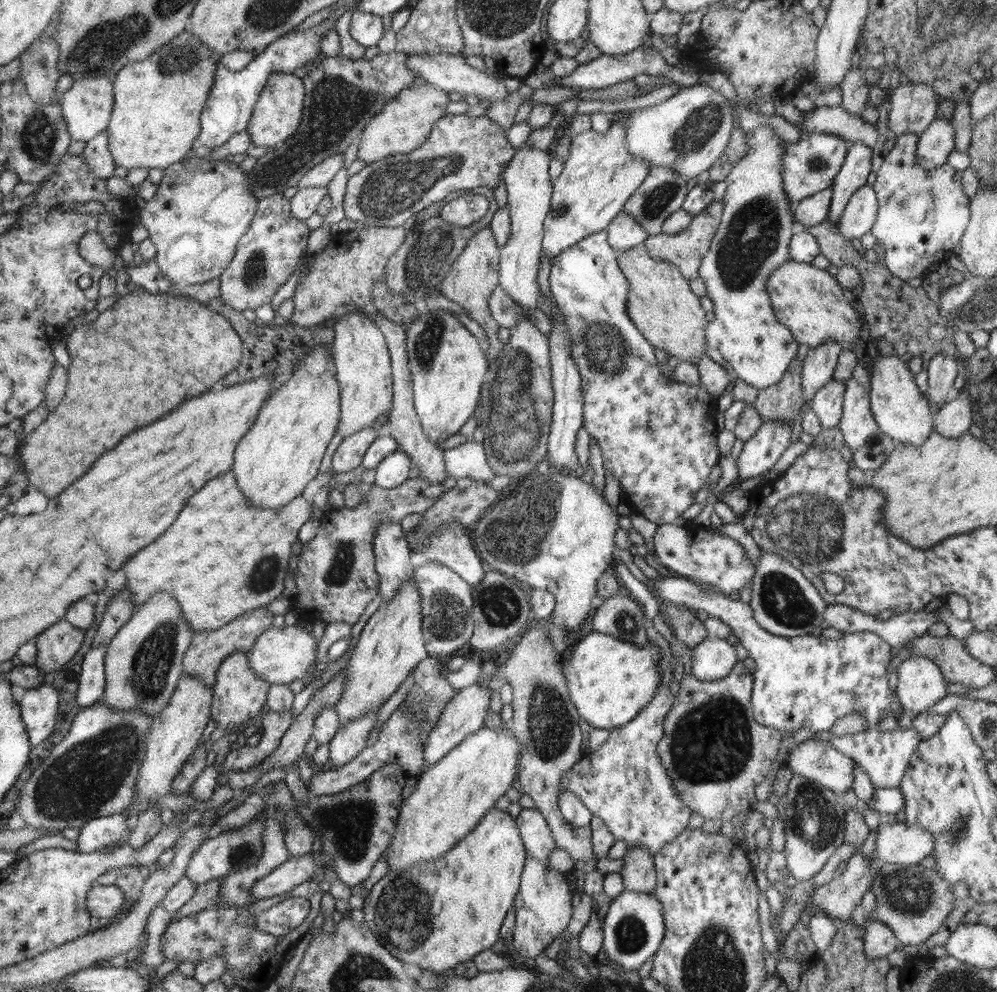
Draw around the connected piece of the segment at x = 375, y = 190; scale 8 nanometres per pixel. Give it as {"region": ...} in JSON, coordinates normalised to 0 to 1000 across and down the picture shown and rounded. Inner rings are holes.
{"region":[[[465,115],[444,117],[431,132],[427,143],[409,155],[390,155],[379,163],[367,166],[358,175],[349,178],[344,200],[346,219],[366,229],[404,229],[407,222],[435,203],[467,193],[477,193],[480,189],[496,192],[508,165],[516,157],[517,150],[508,140],[507,131],[487,116],[472,118]]]}

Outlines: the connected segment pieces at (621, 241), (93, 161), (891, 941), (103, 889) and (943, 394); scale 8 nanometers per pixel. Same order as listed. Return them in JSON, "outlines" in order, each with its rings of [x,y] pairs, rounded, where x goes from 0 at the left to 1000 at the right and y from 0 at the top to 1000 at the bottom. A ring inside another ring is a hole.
{"outlines":[[[[622,213],[608,231],[609,243],[615,251],[623,254],[636,250],[639,246],[645,245],[651,237],[644,232],[639,222],[629,214]]],[[[106,132],[94,136],[92,141],[86,144],[83,158],[90,171],[98,176],[98,179],[108,180],[114,176],[117,165],[109,150],[109,137]]],[[[869,927],[869,938],[866,942],[866,948],[867,962],[869,962],[871,968],[889,966],[889,964],[903,954],[902,949],[895,942],[893,935],[880,927],[873,929]]],[[[95,890],[88,898],[86,916],[93,928],[100,925],[111,926],[122,919],[127,904],[117,893],[102,893]]],[[[947,356],[938,357],[932,363],[929,373],[932,390],[928,398],[933,406],[943,411],[951,405],[957,382],[961,379],[961,370],[961,363]]]]}

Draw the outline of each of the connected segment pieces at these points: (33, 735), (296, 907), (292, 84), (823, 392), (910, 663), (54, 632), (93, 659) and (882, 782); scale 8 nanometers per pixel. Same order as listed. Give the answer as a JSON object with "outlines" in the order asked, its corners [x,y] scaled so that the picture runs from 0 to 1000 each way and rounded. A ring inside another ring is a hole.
{"outlines":[[[[42,690],[33,695],[26,695],[18,710],[28,746],[31,750],[40,750],[48,744],[55,733],[58,721],[59,700],[52,691]]],[[[292,903],[257,923],[257,936],[275,945],[287,944],[305,930],[311,921],[311,908],[305,903]]],[[[273,74],[255,106],[248,131],[254,146],[275,148],[293,137],[304,114],[305,87],[303,80],[294,75]]],[[[837,381],[818,395],[812,410],[821,421],[825,433],[842,429],[846,416],[847,396],[848,386]]],[[[915,660],[907,664],[900,673],[900,682],[898,698],[904,712],[920,722],[931,719],[931,714],[951,700],[944,673],[932,663]]],[[[65,623],[58,625],[34,643],[37,651],[34,671],[46,679],[61,676],[82,651],[84,638],[84,635],[72,631]]],[[[104,651],[90,652],[84,660],[77,696],[77,710],[83,715],[103,706],[105,697]]],[[[917,733],[911,735],[901,734],[896,737],[884,737],[879,734],[867,736],[861,740],[847,743],[835,741],[830,748],[863,771],[873,783],[878,794],[902,794],[906,785],[911,767],[926,746]]]]}

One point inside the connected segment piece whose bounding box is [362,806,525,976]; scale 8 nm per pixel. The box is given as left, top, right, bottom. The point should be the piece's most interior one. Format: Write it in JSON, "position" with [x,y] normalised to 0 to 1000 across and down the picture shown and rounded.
{"position":[467,900]}

